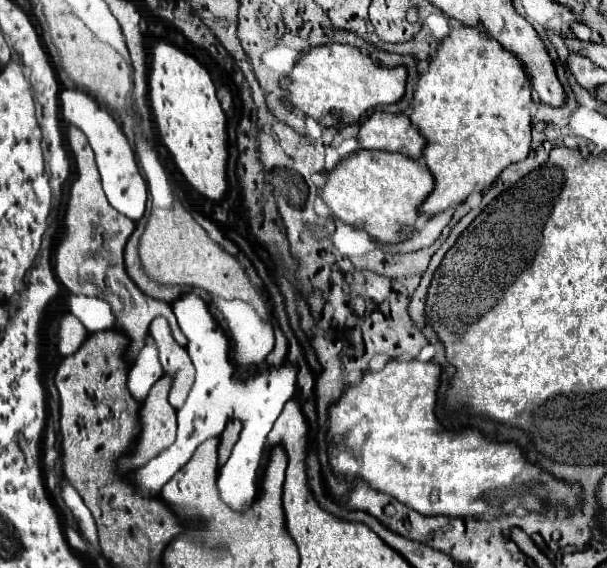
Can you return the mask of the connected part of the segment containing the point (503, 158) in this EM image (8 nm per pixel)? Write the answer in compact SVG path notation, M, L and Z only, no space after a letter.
M457 25L439 43L429 69L419 75L413 99L411 99L411 123L419 129L425 139L423 163L433 175L435 187L427 195L427 201L419 205L419 215L439 215L449 207L463 203L471 193L483 193L499 173L511 165L519 163L529 155L531 147L531 115L529 115L531 87L523 73L521 63L505 51L495 39L483 37L477 29Z

